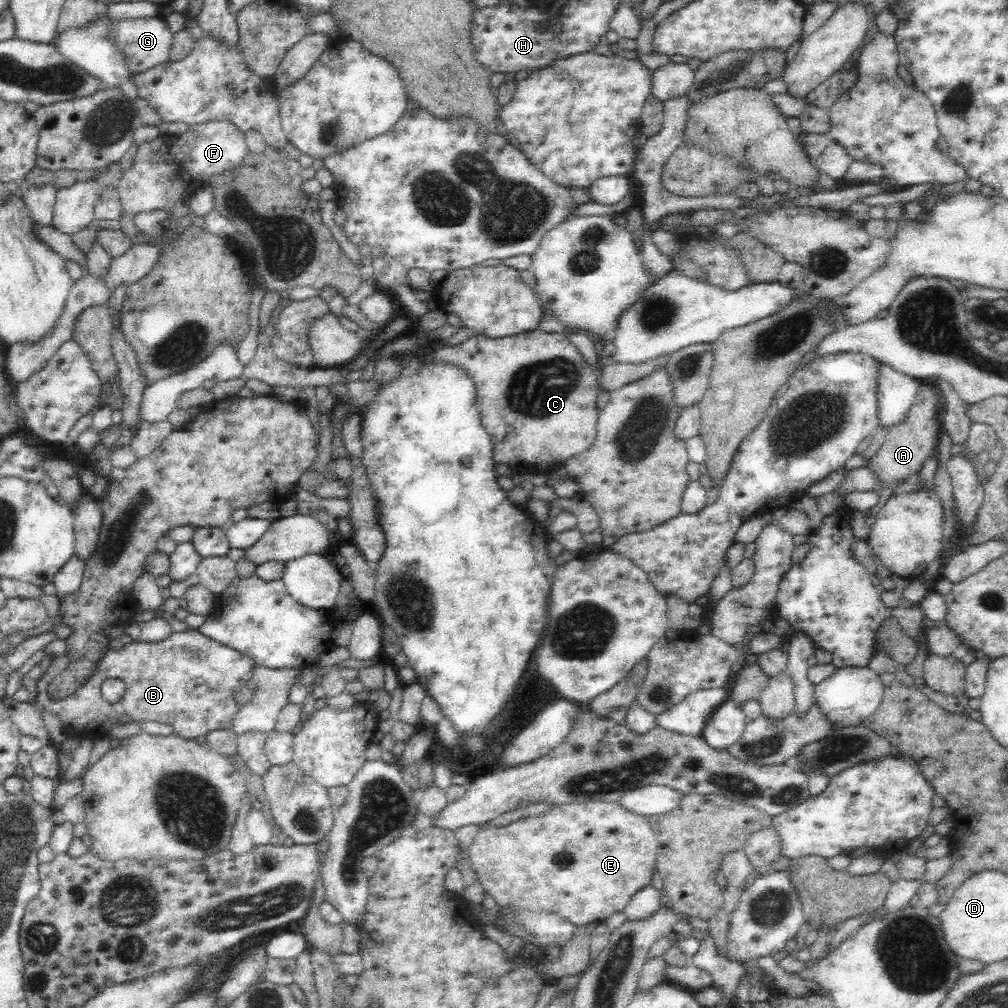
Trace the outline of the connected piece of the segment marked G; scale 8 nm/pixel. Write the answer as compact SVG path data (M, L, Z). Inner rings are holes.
M161 16L116 20L112 41L124 51L130 69L138 73L170 61L174 33Z

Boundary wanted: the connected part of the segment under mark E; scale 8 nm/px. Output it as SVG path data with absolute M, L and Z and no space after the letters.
M570 802L570 804L556 804L555 807L547 813L539 816L523 817L517 822L512 822L508 826L491 826L482 824L478 826L476 837L469 846L469 860L471 868L476 872L481 886L494 898L502 907L514 905L516 907L526 907L534 911L546 910L554 911L564 919L578 925L589 925L590 923L603 922L614 912L623 910L630 902L631 896L638 892L642 886L651 882L652 870L655 867L655 858L657 855L656 836L650 827L648 817L640 816L626 810L614 802Z

